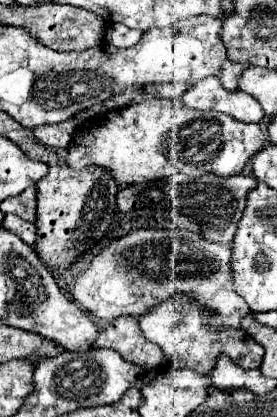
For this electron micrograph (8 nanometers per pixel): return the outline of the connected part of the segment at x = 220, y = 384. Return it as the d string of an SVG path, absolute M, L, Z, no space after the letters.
M219 356L215 368L209 372L209 378L215 388L231 390L231 388L245 388L245 372L239 368L229 356Z

